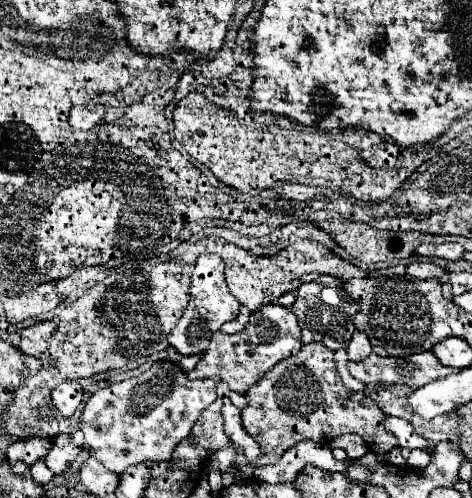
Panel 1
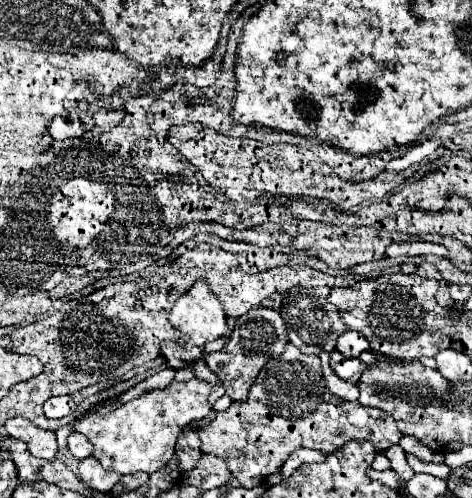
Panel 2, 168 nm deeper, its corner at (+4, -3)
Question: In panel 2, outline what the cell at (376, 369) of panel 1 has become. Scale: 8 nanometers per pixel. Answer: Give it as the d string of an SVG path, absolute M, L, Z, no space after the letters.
M332 352L330 354L330 366L334 368L334 372L340 376L340 378L344 378L344 380L350 380L350 382L358 382L358 378L360 378L360 374L364 372L364 368L366 368L366 364L364 362L360 362L360 360L348 360L348 358L344 358L340 352Z

